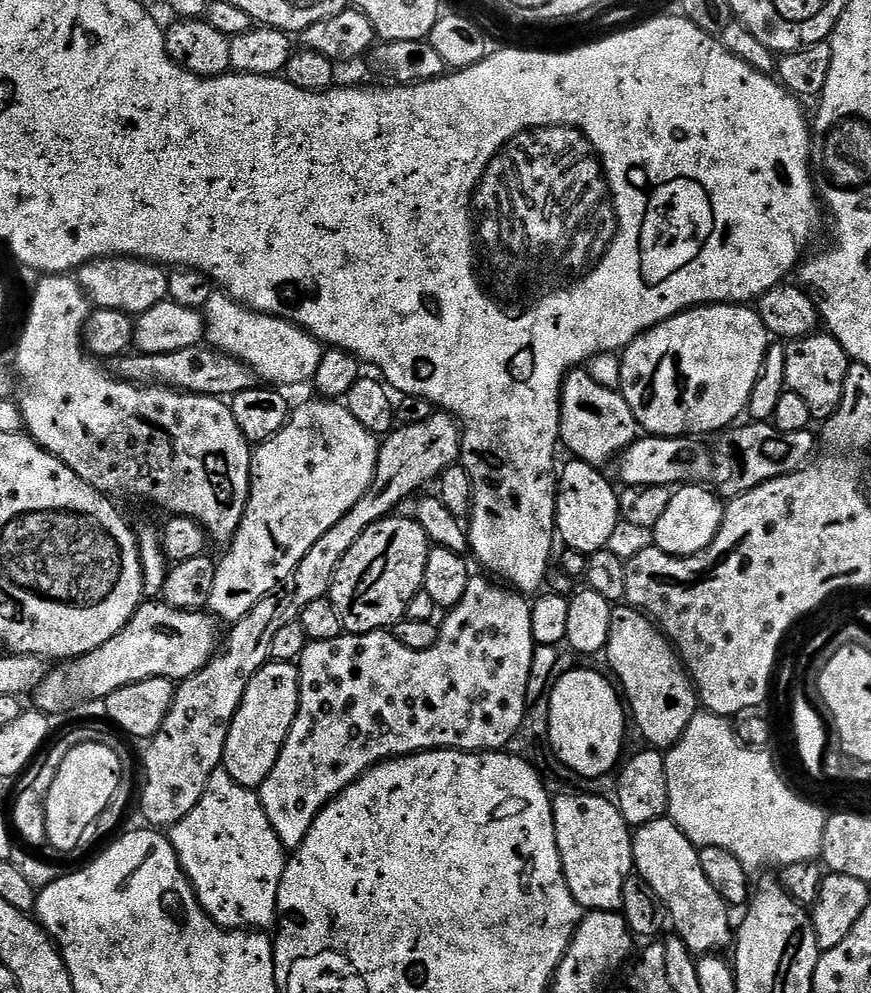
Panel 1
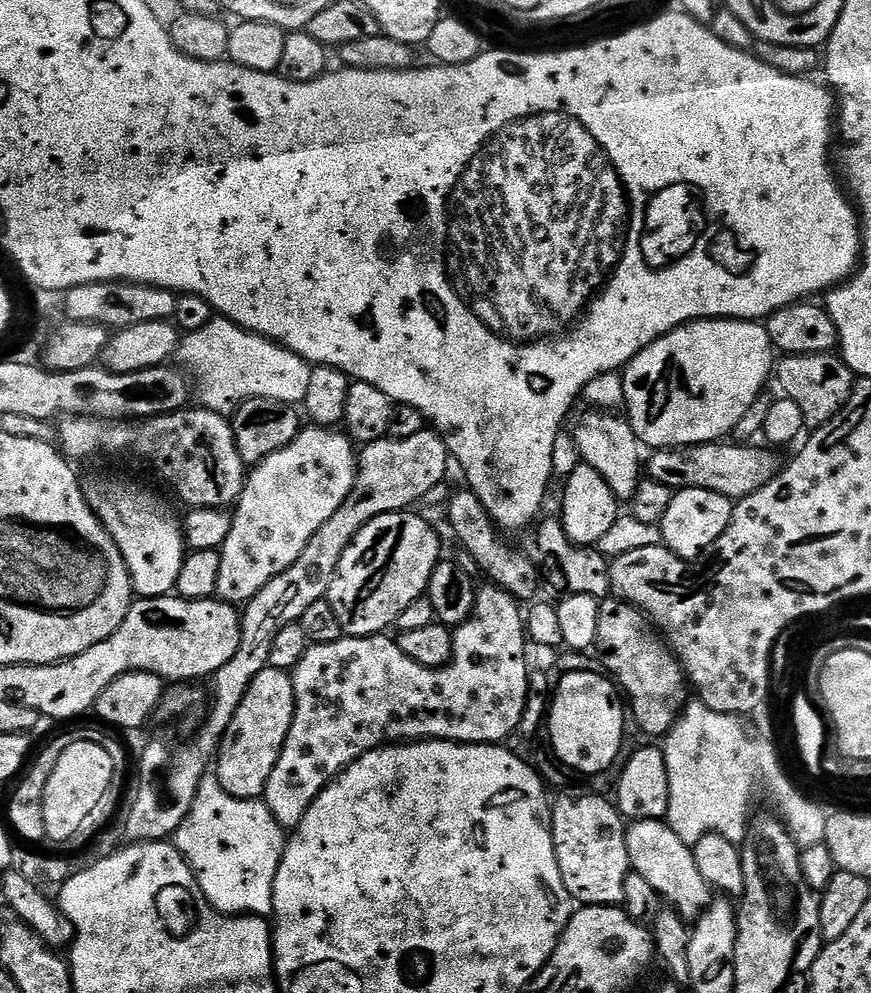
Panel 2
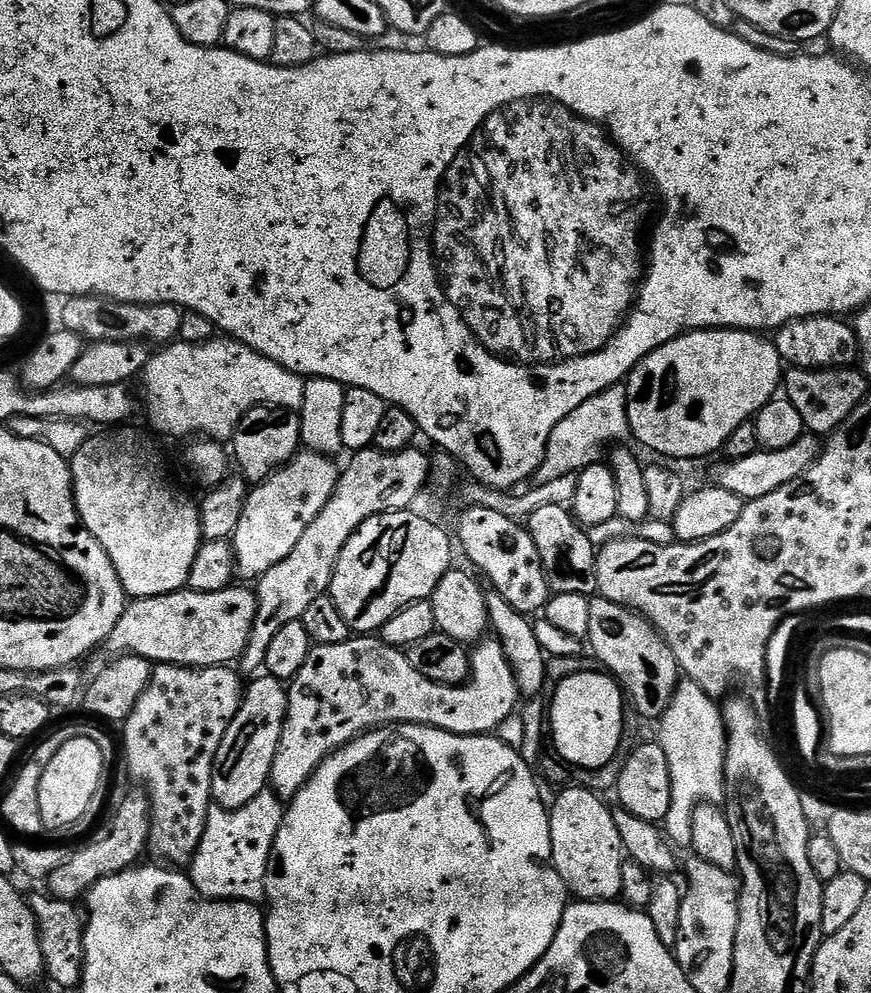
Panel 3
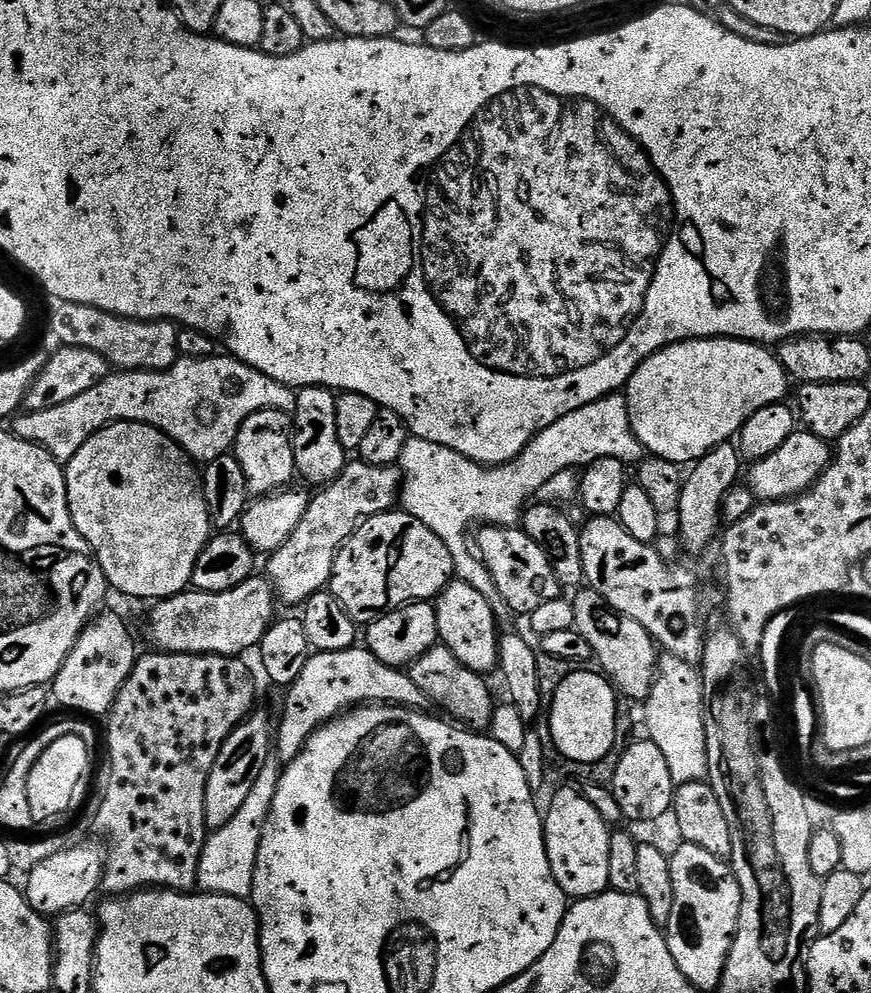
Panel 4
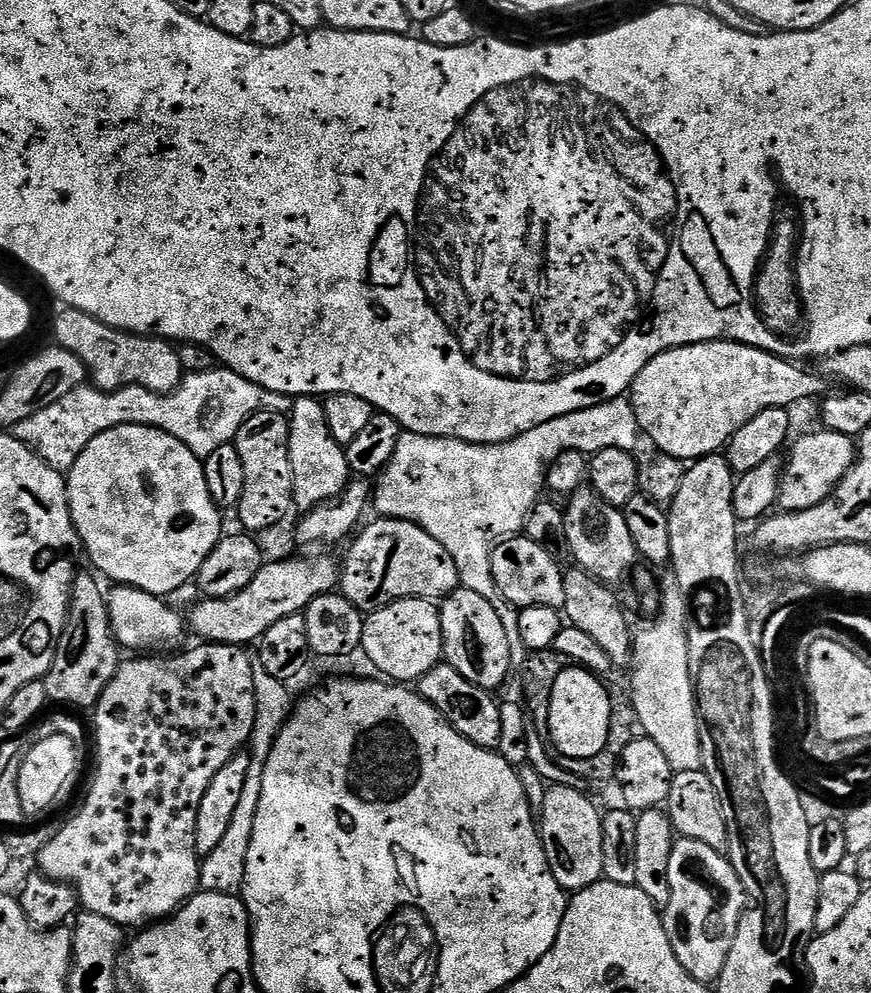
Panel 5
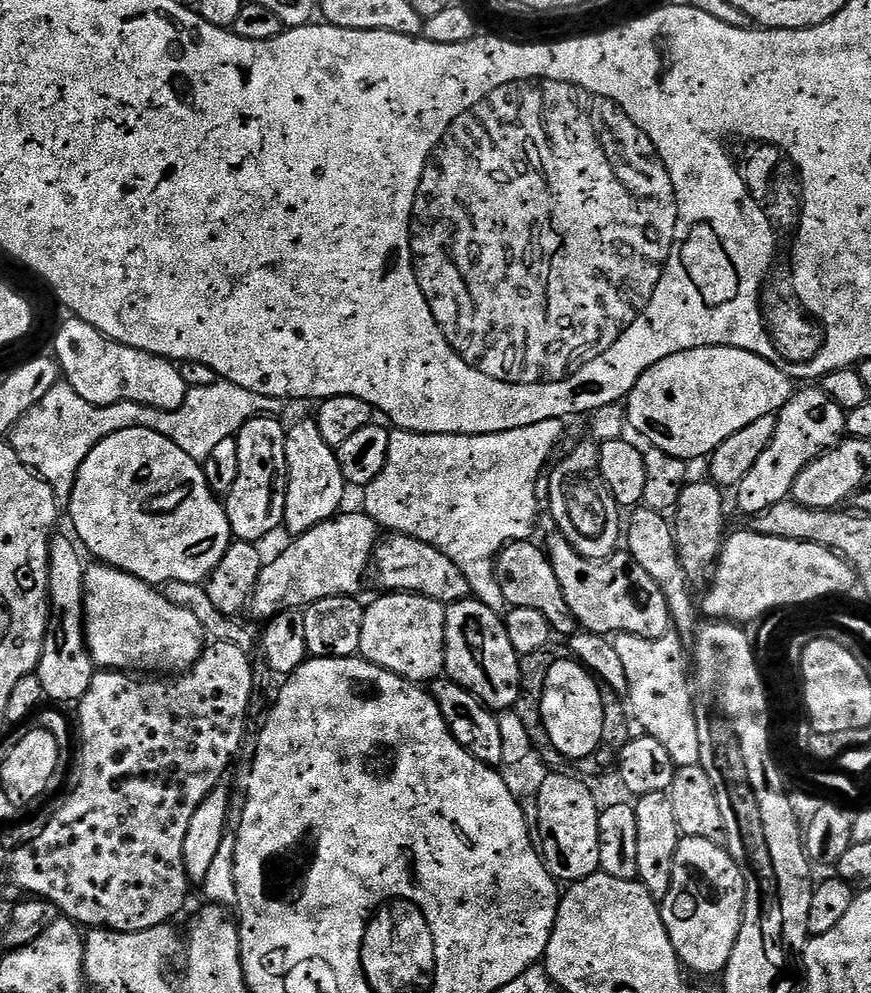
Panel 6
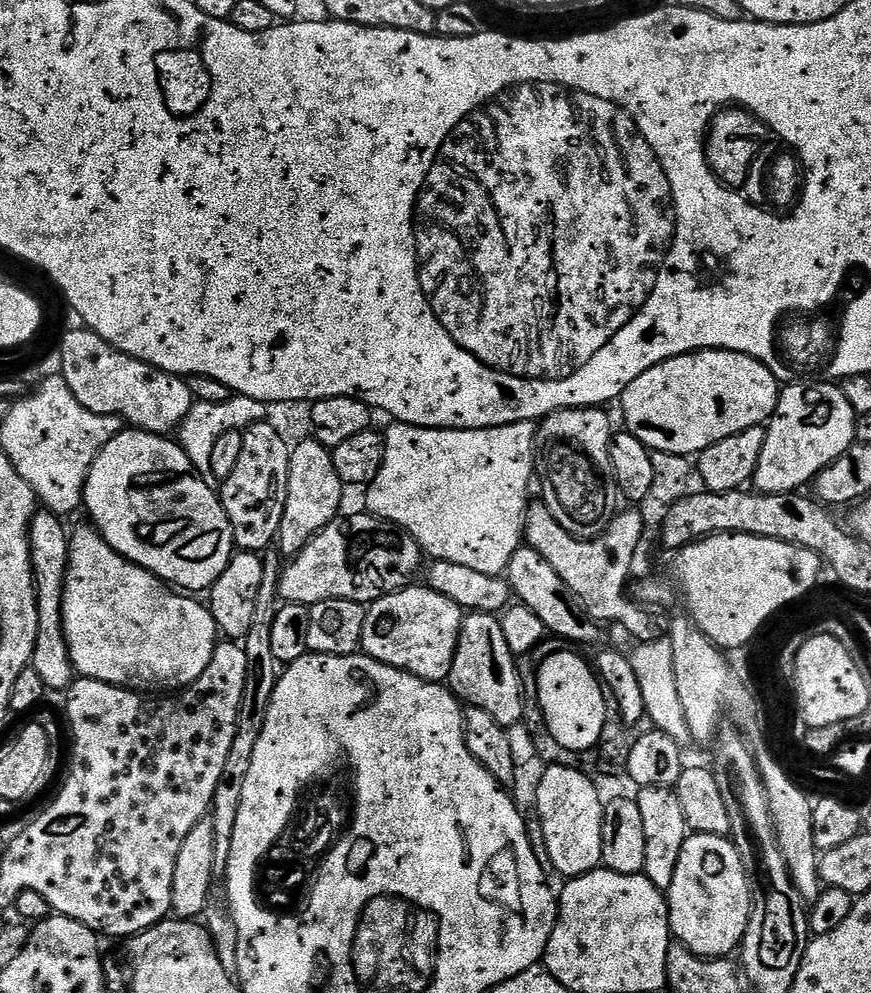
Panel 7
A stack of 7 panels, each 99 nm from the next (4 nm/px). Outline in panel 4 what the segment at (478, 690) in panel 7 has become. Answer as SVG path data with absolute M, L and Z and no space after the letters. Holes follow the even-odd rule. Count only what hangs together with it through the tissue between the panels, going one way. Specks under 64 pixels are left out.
M459 578L453 579L451 584L446 585L443 592L434 600L436 606L436 634L439 643L445 644L462 662L462 666L470 666L470 670L481 674L488 674L488 671L499 665L499 644L501 633L496 632L498 621L492 613L490 602L474 590L466 582Z

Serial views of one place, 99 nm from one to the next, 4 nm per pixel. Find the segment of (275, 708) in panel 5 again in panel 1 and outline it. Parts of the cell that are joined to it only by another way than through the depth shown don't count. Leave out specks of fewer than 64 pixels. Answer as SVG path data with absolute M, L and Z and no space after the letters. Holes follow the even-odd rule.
M223 766L216 768L214 774L210 774L210 782L198 806L194 806L186 818L172 825L170 839L181 870L188 875L200 904L218 927L225 930L268 930L271 924L273 927L277 923L278 886L284 873L286 849L278 834L274 834L270 818L266 818L259 791L234 782Z

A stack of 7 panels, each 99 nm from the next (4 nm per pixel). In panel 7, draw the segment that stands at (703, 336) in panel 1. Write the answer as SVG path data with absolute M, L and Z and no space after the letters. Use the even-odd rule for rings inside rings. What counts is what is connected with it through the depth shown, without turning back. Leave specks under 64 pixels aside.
M710 348L675 356L646 370L646 374L638 374L638 378L626 386L618 407L624 411L623 427L652 452L695 457L714 442L722 442L722 438L767 425L776 412L781 391L782 384L777 379L777 373L769 365L741 352Z

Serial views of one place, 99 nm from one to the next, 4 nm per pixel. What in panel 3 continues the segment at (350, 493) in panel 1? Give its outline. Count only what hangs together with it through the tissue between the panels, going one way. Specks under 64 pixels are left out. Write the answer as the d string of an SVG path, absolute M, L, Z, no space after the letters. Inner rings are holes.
M297 451L284 467L277 468L267 480L259 481L249 491L242 518L238 518L236 533L230 538L233 553L236 555L236 571L241 577L244 575L251 582L259 581L260 576L270 570L270 566L278 566L278 562L282 562L282 558L286 558L286 554L290 554L290 550L298 546L298 538L302 538L306 526L310 526L310 522L318 518L322 506L326 506L336 489L338 468L332 462L329 457L321 456L318 452Z

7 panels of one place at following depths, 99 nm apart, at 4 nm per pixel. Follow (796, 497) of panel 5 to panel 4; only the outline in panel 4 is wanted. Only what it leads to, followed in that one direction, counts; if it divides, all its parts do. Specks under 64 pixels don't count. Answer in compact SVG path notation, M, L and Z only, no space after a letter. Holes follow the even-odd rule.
M807 430L794 431L790 438L786 438L786 442L782 442L782 446L778 446L778 450L774 450L774 454L755 461L749 467L752 468L749 472L747 469L746 486L760 502L790 500L816 485L818 478L828 469L833 455L829 441L818 438Z

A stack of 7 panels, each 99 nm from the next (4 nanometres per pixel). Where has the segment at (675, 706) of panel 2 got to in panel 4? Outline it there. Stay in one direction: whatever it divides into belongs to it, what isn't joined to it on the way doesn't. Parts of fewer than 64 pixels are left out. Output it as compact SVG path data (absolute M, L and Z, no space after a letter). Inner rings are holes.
M584 586L571 597L574 606L575 629L586 642L590 642L590 650L595 663L600 663L603 675L614 685L621 697L632 702L647 700L653 682L656 681L656 665L658 663L658 645L634 618L621 618L609 608L607 602L592 588Z

